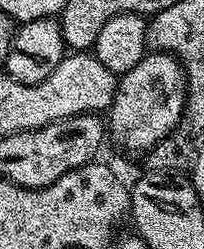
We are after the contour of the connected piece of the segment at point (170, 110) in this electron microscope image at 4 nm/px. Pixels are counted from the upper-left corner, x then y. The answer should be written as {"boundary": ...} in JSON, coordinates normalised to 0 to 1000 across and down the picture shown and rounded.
{"boundary":[[[779,205],[711,209],[706,233],[657,253],[637,285],[583,297],[549,434],[520,454],[520,518],[544,562],[554,550],[647,614],[721,618],[877,494],[917,386],[922,329],[868,229]]]}

